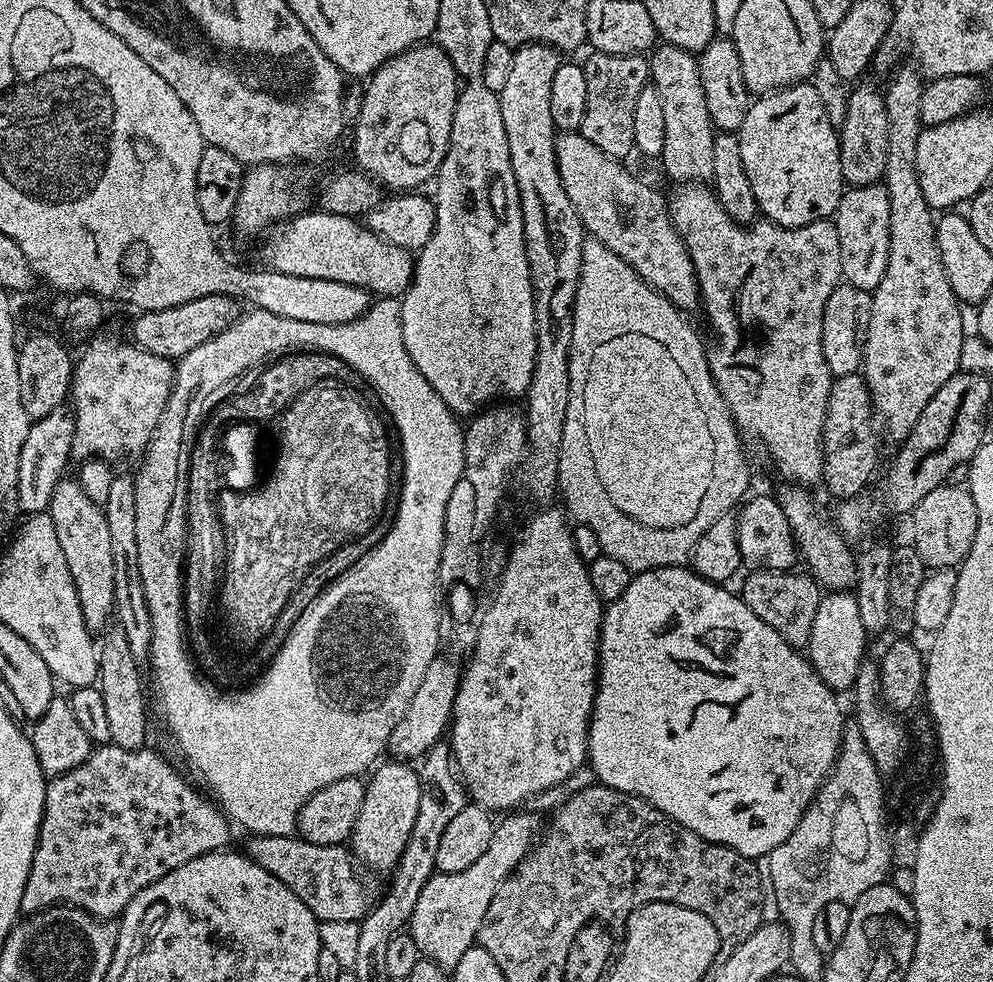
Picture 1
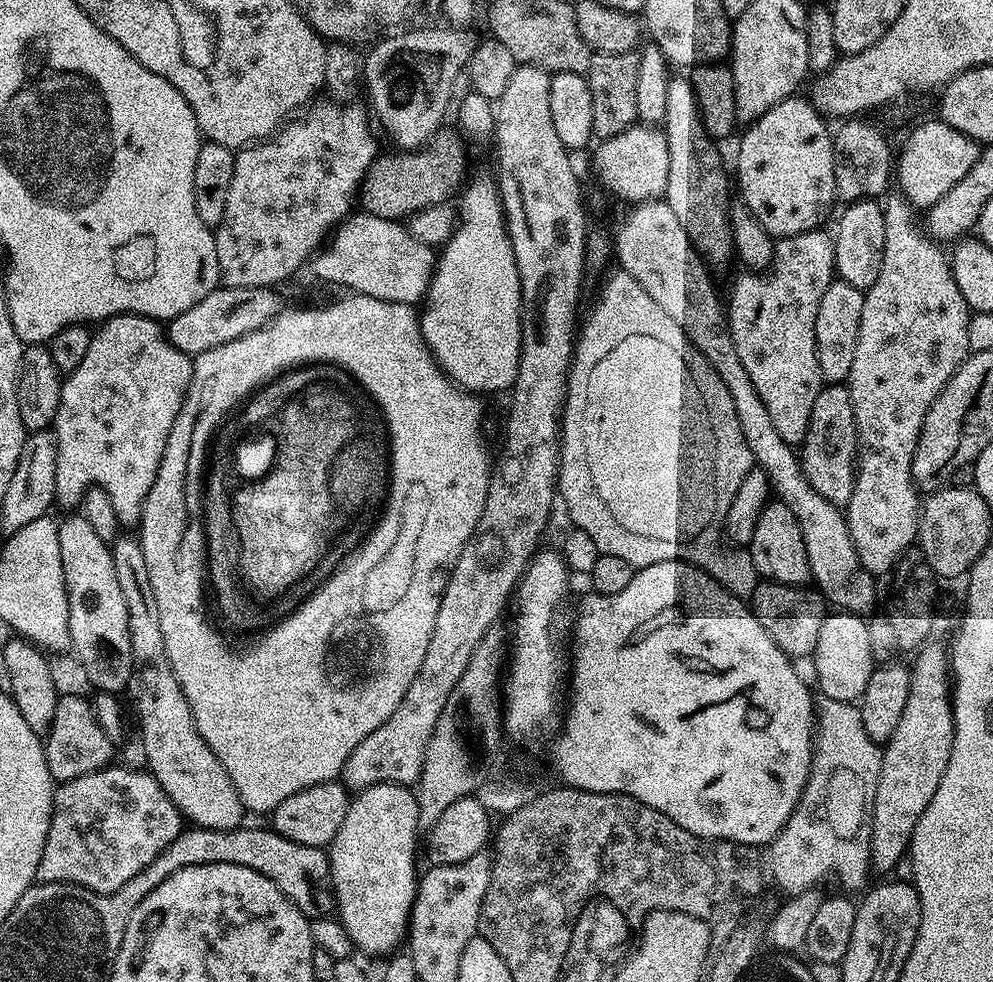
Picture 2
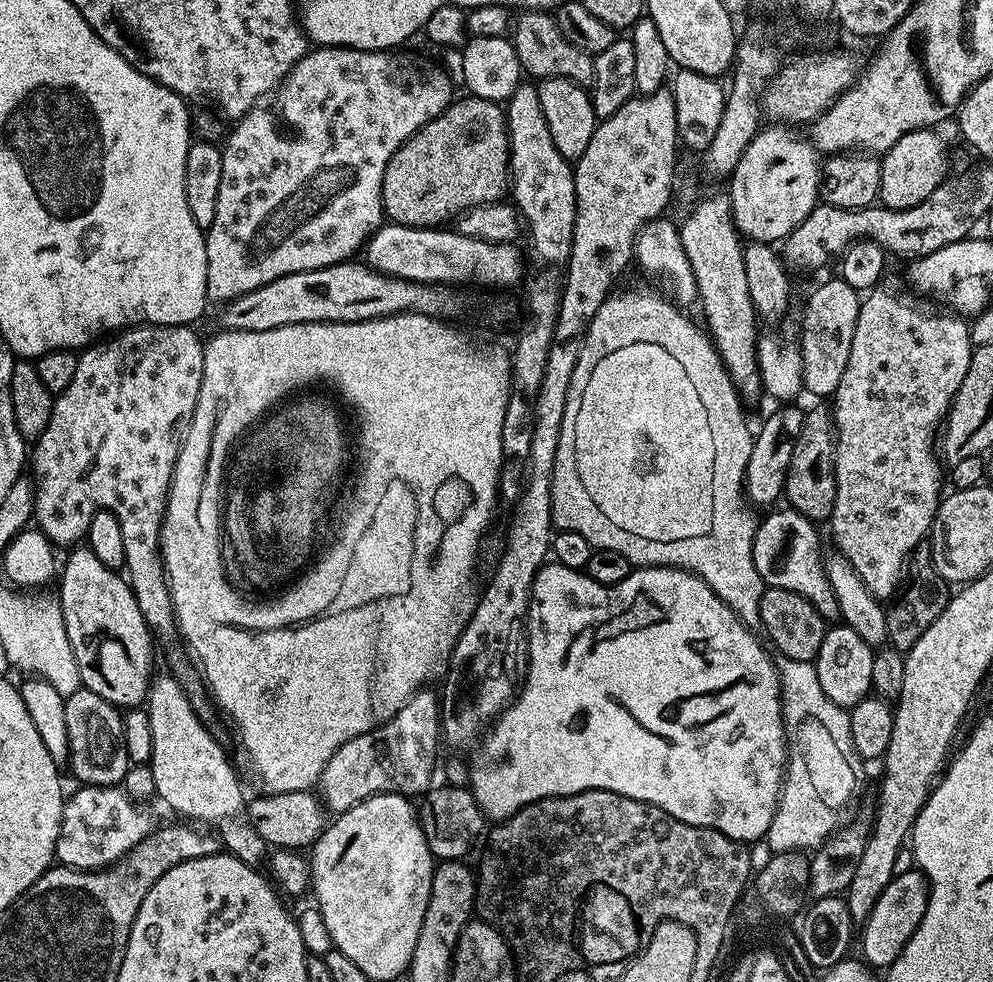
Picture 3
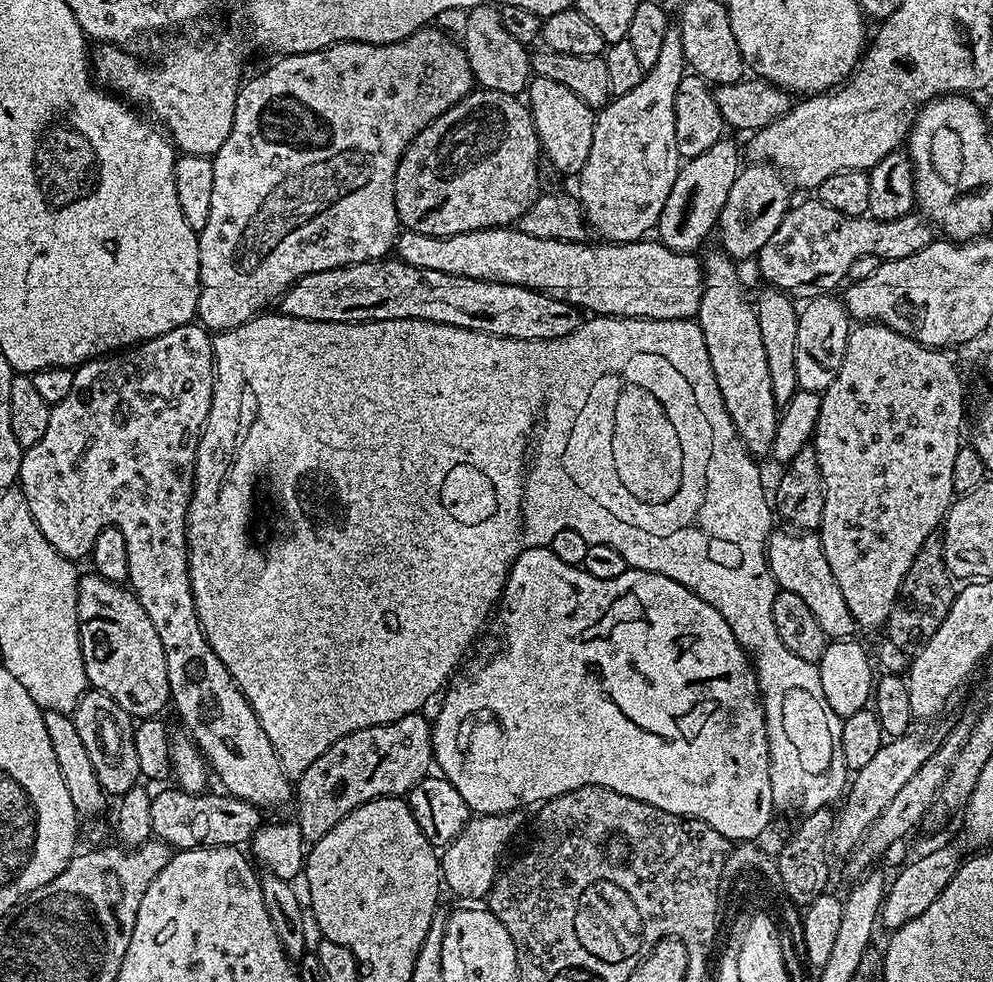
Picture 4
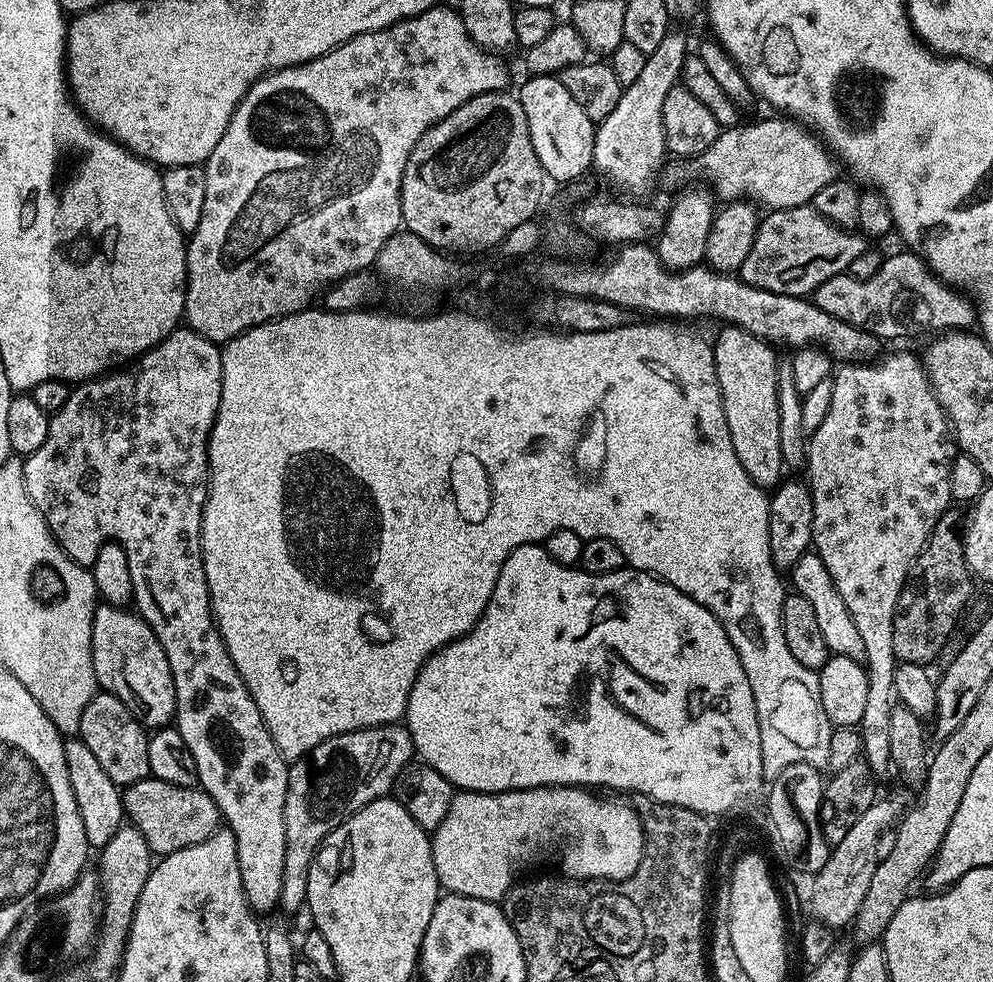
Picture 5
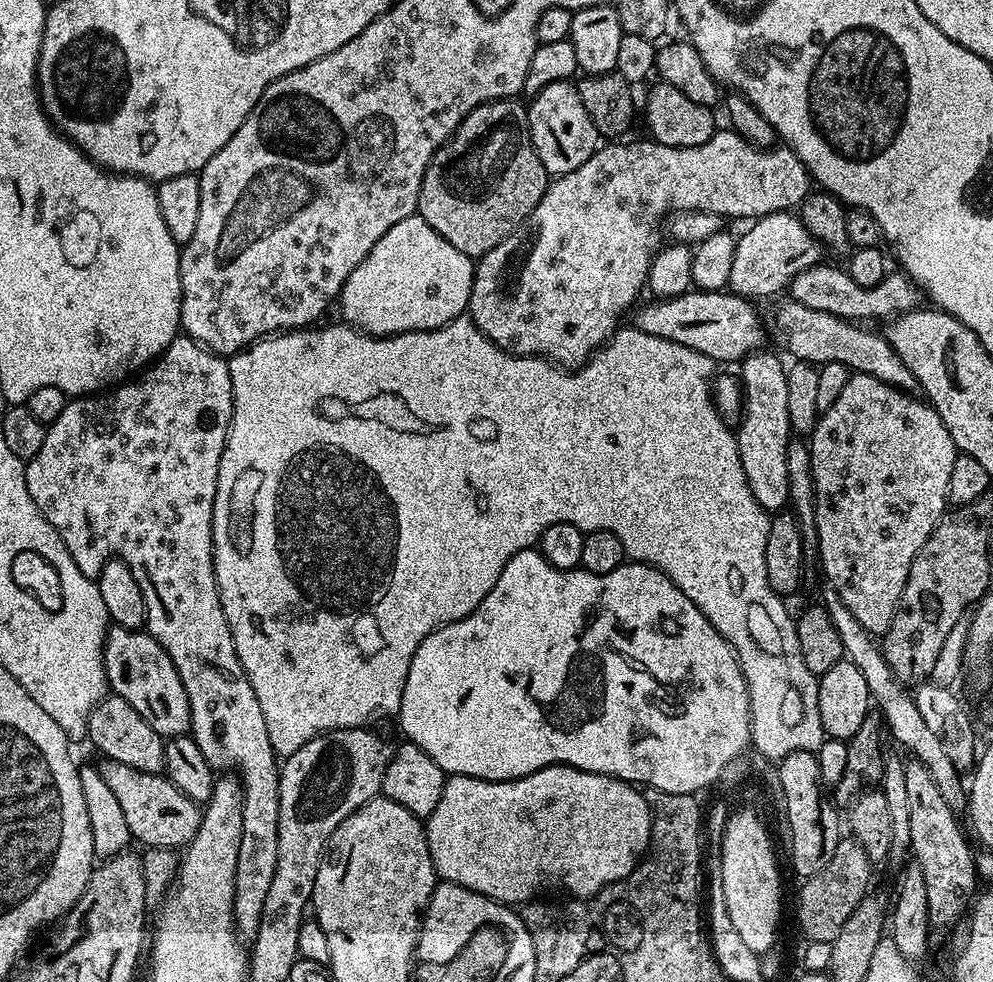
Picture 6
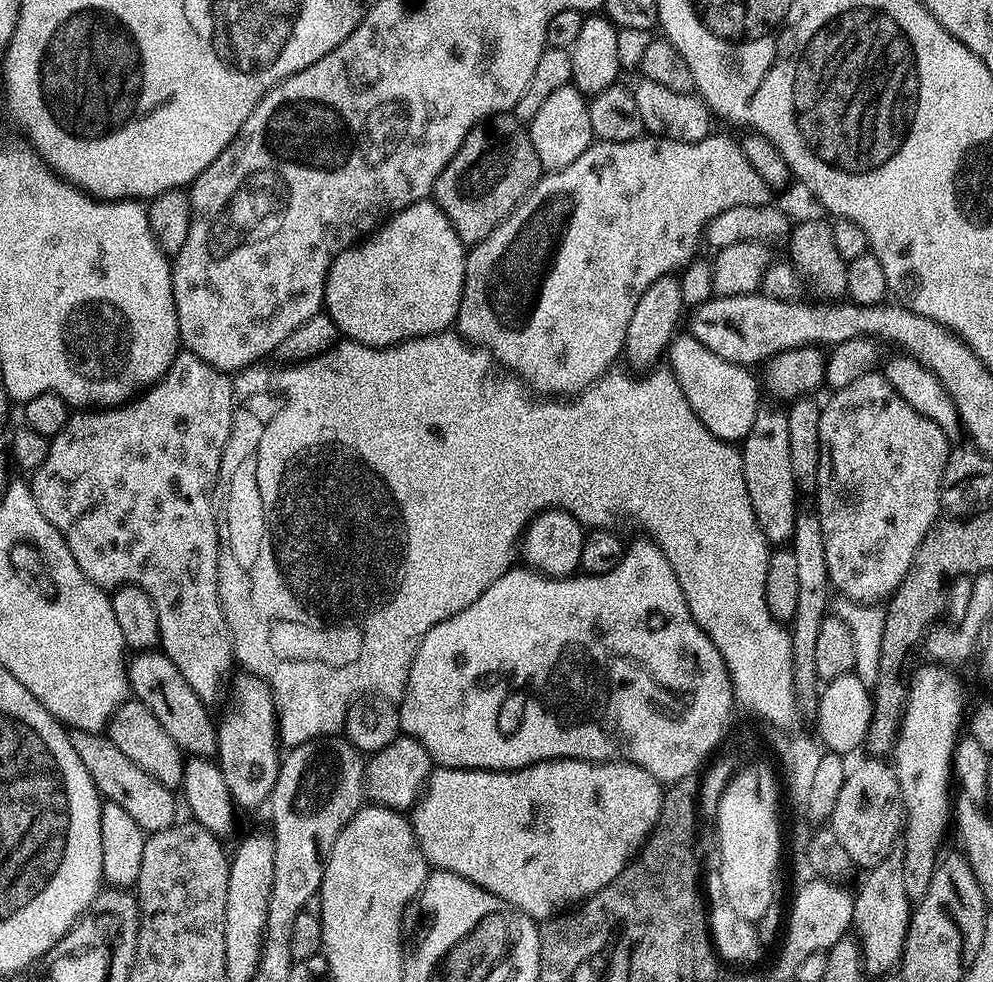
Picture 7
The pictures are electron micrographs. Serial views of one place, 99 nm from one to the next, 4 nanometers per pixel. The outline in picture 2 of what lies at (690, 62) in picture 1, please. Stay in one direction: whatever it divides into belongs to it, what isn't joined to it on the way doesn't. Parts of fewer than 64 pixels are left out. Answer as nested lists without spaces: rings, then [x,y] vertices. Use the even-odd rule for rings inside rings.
[[[673,75],[666,89],[666,118],[662,131],[670,146],[670,178],[663,199],[667,200],[670,210],[674,210],[679,225],[686,230],[701,257],[712,266],[724,264],[734,256],[732,227],[728,221],[730,172],[724,169],[724,160],[716,149],[719,148],[717,141],[702,126],[692,82],[687,75]]]

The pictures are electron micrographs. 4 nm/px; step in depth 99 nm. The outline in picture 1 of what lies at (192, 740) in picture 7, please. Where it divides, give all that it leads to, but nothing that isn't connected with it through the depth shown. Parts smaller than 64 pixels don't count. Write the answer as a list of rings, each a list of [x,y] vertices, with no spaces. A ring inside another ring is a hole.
[[[61,478],[54,490],[54,498],[48,503],[48,517],[54,522],[54,531],[58,534],[58,543],[62,545],[62,555],[66,558],[66,566],[70,566],[70,574],[74,578],[74,586],[78,590],[78,602],[82,606],[82,618],[90,630],[103,629],[113,615],[114,602],[114,558],[110,551],[110,530],[106,526],[106,514],[101,505],[90,502],[86,490],[82,490],[79,479]]]

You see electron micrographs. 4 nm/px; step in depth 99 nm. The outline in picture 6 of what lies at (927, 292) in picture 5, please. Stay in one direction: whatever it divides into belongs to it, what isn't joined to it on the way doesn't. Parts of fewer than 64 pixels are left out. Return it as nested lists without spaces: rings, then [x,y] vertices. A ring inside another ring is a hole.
[[[821,262],[810,266],[810,270],[802,270],[786,289],[787,295],[802,306],[810,306],[810,310],[822,310],[826,314],[834,314],[843,320],[853,322],[870,322],[866,320],[887,321],[900,315],[901,312],[912,312],[921,307],[922,293],[909,276],[903,271],[892,270],[878,282],[878,286],[858,286],[854,278],[843,268],[835,268],[832,264]]]

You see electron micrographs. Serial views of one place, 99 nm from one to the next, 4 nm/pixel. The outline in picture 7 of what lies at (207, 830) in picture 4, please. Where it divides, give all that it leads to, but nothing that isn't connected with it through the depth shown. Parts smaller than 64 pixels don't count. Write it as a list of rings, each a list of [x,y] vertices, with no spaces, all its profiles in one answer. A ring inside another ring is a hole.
[[[74,728],[68,732],[68,737],[70,746],[74,746],[74,754],[78,754],[82,766],[86,766],[86,774],[90,774],[96,791],[107,803],[122,806],[122,810],[126,810],[126,814],[130,814],[130,818],[138,822],[143,832],[151,834],[158,830],[166,830],[177,823],[177,793],[162,786],[158,778],[150,778],[150,774],[146,774],[142,766],[134,766],[134,762],[130,762],[130,758],[126,758],[126,754],[122,754],[122,750],[118,750],[118,746],[114,746],[114,742],[110,742],[106,734]]]

